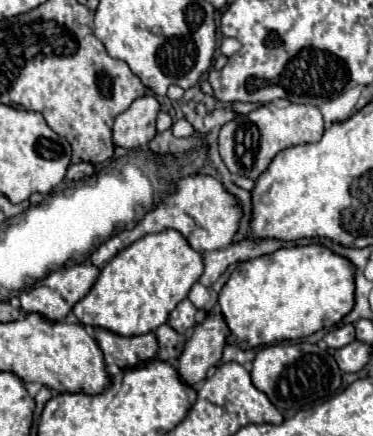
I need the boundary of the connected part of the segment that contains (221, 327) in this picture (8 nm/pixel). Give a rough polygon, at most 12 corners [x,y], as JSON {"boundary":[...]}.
{"boundary":[[219,312],[193,328],[177,364],[189,386],[219,364],[229,326]]}

